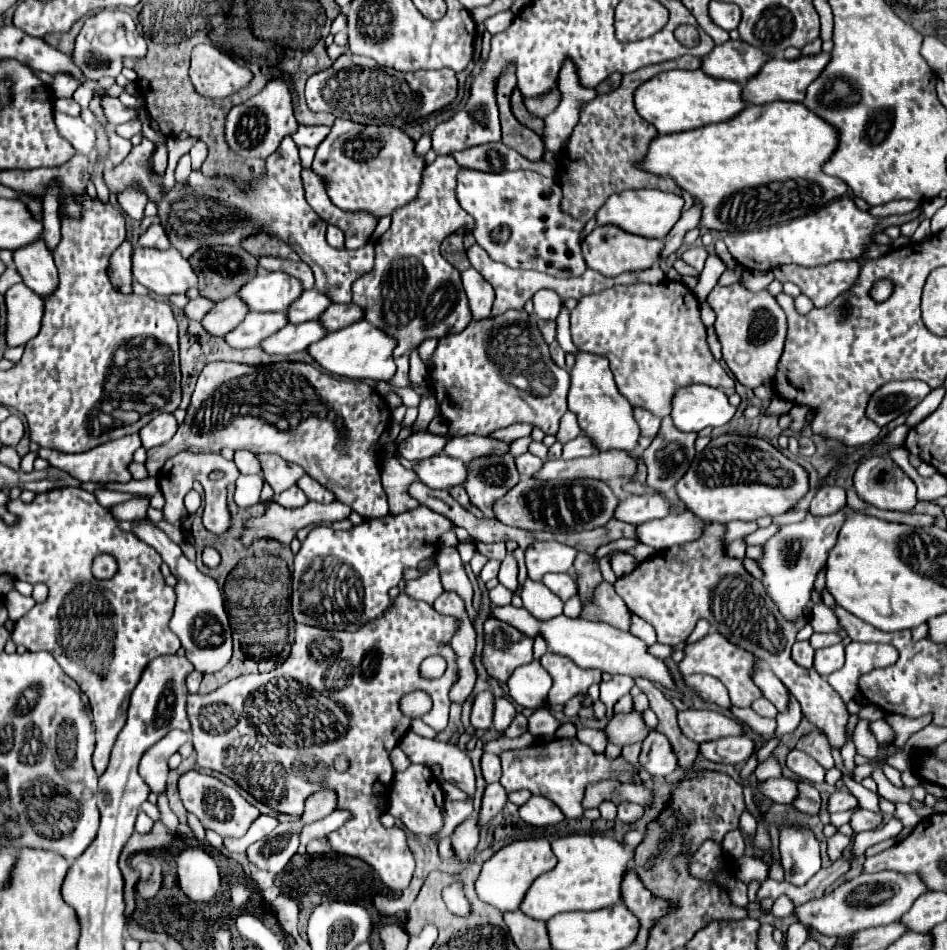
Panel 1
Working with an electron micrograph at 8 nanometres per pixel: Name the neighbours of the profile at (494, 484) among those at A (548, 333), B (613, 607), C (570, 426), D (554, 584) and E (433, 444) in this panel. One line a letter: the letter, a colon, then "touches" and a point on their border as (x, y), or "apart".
A: apart
B: apart
C: apart
D: apart
E: apart

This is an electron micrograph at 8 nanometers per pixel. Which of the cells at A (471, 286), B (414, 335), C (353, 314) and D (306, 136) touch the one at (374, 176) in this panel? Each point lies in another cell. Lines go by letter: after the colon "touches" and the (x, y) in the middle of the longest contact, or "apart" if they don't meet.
A: apart
B: touches (415, 196)
C: apart
D: touches (324, 137)

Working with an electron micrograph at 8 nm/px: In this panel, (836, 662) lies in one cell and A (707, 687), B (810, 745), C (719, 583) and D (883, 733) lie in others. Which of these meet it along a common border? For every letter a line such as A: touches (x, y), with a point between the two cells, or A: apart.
A: apart
B: apart
C: touches (819, 673)
D: apart

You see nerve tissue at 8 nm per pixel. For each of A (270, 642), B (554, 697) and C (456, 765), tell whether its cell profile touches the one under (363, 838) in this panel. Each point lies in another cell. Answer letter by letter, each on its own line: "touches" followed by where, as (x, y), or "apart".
A: touches (257, 672)
B: apart
C: touches (402, 737)

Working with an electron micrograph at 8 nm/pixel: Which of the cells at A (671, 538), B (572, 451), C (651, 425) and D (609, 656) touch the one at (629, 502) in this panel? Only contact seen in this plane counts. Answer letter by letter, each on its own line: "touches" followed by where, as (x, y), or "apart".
A: touches (652, 519)
B: apart
C: apart
D: apart

